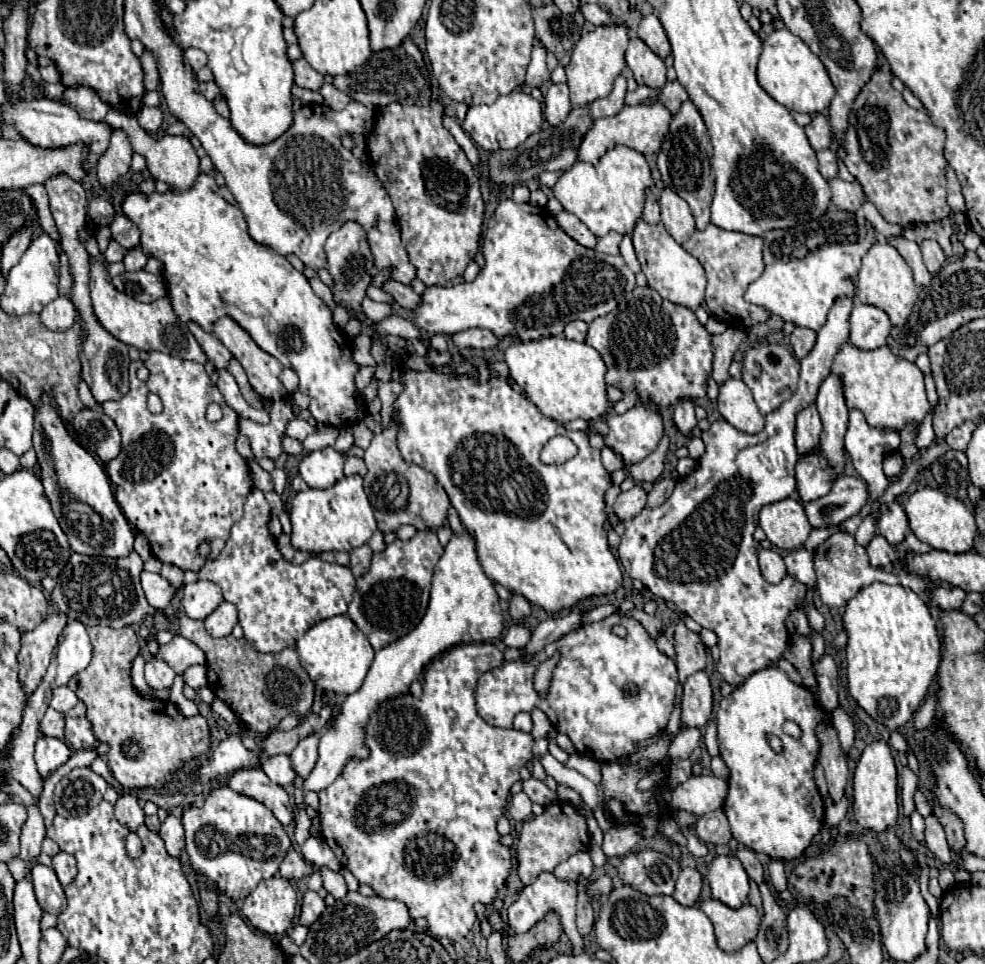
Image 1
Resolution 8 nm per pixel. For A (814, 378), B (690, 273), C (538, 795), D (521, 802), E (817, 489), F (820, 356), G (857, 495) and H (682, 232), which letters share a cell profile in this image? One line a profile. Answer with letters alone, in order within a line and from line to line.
A F
B
C
D
E
G
H

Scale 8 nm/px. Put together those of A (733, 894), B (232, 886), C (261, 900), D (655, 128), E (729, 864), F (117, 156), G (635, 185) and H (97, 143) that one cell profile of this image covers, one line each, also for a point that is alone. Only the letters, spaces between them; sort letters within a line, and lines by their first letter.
A E
B
C
D
F
G
H

